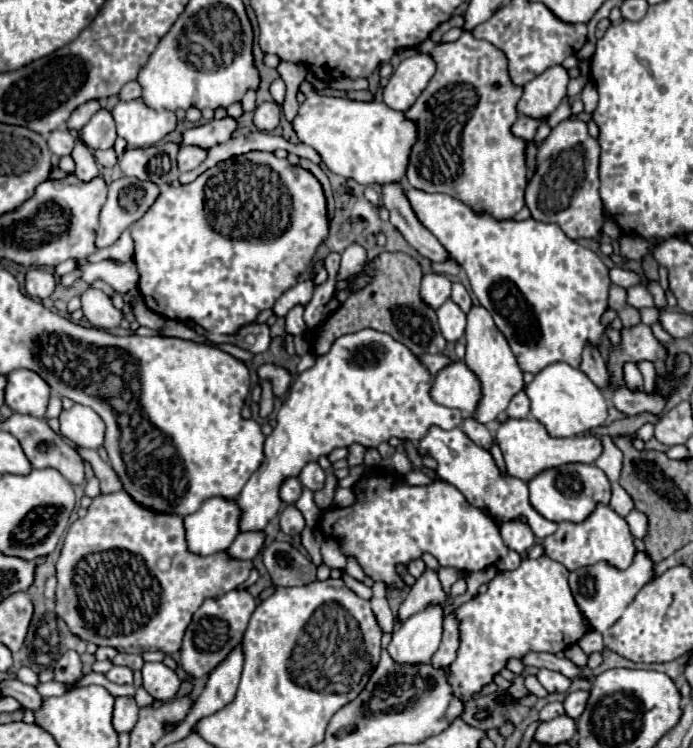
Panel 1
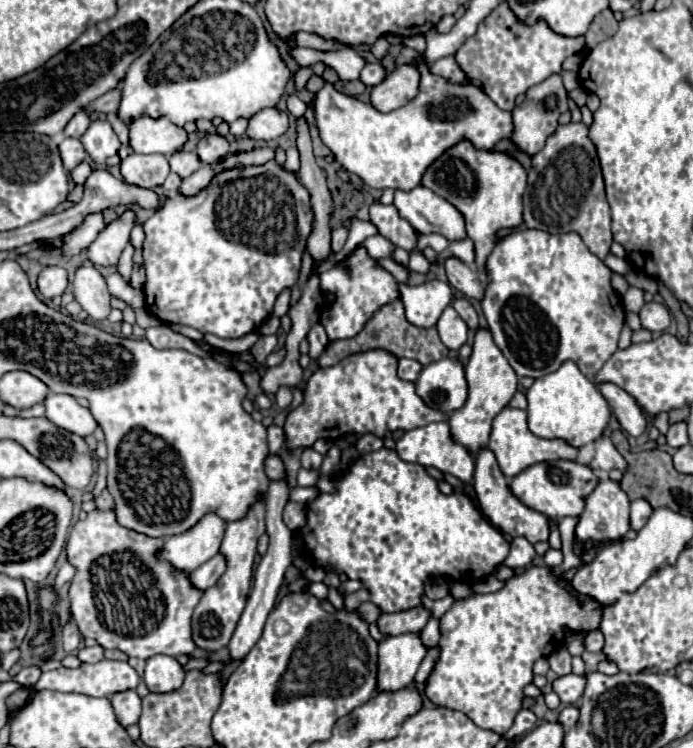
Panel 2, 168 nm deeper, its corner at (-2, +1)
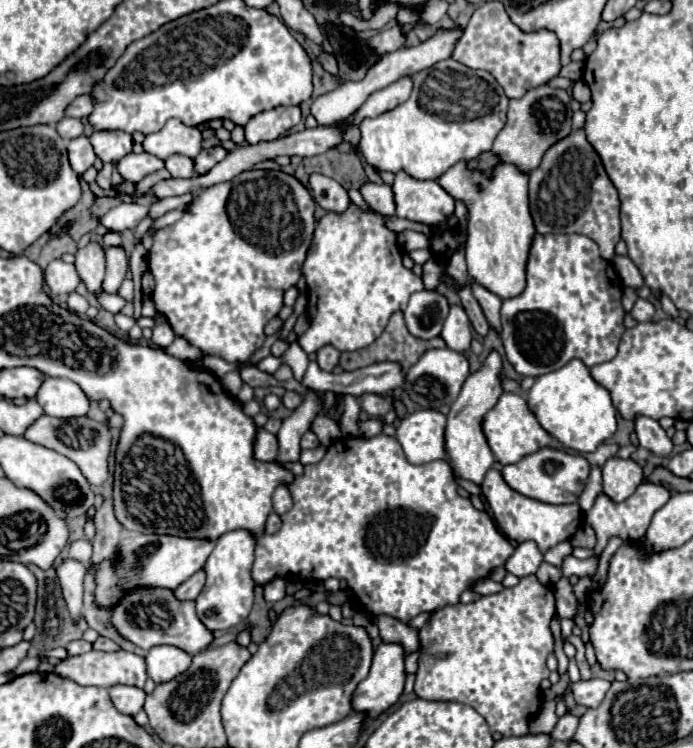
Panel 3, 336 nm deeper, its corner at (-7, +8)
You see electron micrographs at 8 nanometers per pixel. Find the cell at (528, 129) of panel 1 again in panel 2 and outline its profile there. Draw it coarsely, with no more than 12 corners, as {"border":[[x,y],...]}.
{"border":[[419,71],[381,113],[317,93],[315,127],[345,171],[411,191],[459,143],[491,149],[511,113],[481,87]]}

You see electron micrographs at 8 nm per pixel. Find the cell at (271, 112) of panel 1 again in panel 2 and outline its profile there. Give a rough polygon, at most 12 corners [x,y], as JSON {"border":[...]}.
{"border":[[263,109],[249,119],[251,139],[271,141],[289,127],[285,111]]}

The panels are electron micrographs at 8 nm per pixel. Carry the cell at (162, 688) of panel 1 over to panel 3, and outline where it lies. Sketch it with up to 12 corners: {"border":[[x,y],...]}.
{"border":[[154,646],[146,660],[156,684],[186,672],[190,654],[176,646]]}

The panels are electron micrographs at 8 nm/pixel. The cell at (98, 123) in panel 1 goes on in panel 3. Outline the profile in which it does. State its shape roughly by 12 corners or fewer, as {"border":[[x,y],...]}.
{"border":[[92,132],[90,142],[102,162],[112,164],[130,154],[126,132]]}

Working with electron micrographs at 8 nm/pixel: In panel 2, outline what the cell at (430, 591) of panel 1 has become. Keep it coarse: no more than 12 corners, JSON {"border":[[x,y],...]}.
{"border":[[423,605],[397,613],[383,613],[381,633],[419,633],[431,617]]}

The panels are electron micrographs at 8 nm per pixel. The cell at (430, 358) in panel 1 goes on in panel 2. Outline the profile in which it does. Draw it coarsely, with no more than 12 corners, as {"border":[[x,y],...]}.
{"border":[[399,359],[399,377],[415,381],[423,365],[415,359]]}

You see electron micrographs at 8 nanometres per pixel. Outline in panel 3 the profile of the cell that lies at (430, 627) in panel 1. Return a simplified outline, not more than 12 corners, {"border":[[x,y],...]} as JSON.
{"border":[[380,644],[352,694],[364,726],[404,690],[404,656]]}

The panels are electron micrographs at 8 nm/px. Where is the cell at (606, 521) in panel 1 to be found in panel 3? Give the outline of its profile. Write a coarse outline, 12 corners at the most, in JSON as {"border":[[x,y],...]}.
{"border":[[632,458],[602,466],[604,494],[620,502],[642,484]]}

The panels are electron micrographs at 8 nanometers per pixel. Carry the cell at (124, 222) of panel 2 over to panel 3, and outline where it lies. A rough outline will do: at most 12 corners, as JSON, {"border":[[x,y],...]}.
{"border":[[106,248],[102,290],[116,294],[128,272],[124,248]]}

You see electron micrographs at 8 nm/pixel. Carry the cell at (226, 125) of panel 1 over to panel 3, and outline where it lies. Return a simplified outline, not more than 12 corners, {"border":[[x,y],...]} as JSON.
{"border":[[222,146],[202,150],[194,160],[196,176],[210,172],[224,158]]}

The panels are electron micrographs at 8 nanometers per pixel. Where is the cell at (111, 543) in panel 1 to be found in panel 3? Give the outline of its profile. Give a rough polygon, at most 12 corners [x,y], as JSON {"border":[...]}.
{"border":[[168,590],[130,592],[110,612],[126,640],[194,656],[214,634],[194,602]]}

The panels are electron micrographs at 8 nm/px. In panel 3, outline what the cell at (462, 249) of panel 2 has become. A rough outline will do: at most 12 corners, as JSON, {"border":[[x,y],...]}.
{"border":[[364,182],[360,194],[370,208],[392,216],[392,188]]}

